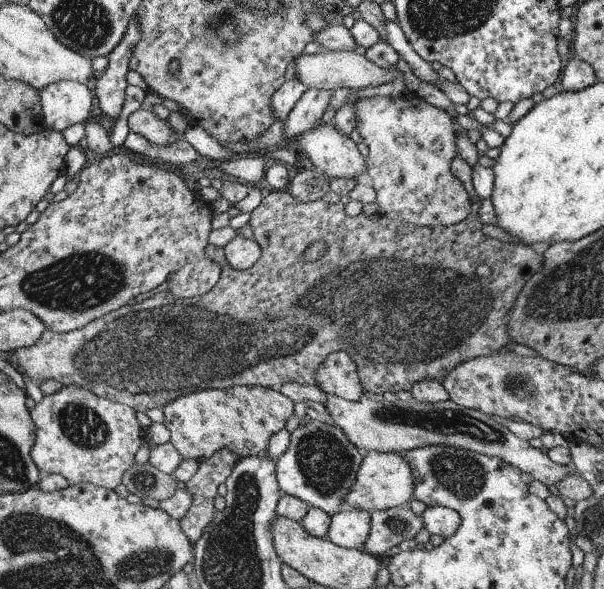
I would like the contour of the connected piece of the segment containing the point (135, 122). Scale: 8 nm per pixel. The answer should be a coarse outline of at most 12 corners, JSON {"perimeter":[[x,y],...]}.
{"perimeter":[[139,109],[128,117],[129,131],[150,145],[169,146],[180,136],[154,110]]}

